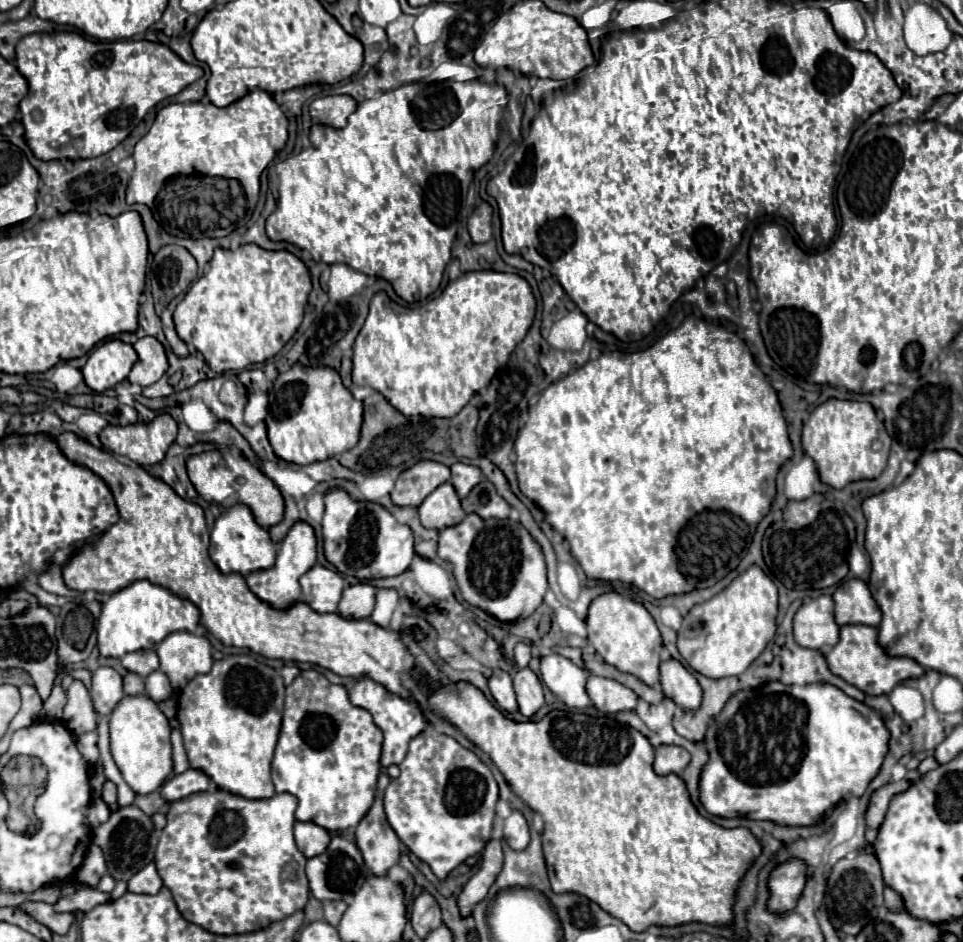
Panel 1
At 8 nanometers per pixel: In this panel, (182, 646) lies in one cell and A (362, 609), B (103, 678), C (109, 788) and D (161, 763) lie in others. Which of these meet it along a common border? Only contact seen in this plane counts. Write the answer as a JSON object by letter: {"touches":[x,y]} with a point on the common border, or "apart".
{"A":"apart","B":"apart","C":"apart","D":"apart"}

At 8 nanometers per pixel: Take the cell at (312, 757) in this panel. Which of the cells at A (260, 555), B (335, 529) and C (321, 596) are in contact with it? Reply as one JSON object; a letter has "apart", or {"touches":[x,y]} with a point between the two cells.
{"A":"apart","B":"apart","C":"apart"}

